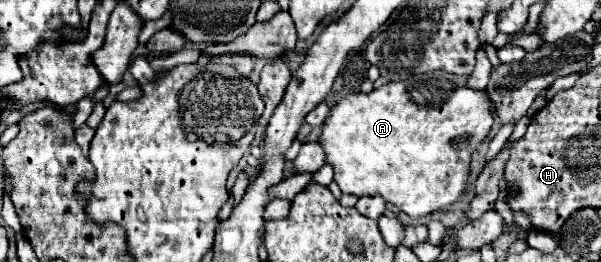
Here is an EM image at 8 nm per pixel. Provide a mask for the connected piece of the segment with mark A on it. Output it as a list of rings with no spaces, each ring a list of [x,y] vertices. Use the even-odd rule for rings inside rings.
[[[431,71],[409,77],[407,81],[385,83],[369,95],[349,93],[341,97],[329,109],[329,117],[319,135],[325,161],[333,167],[333,181],[339,185],[341,193],[357,197],[381,195],[385,203],[395,205],[407,216],[402,222],[404,225],[455,203],[465,193],[463,187],[469,177],[469,159],[493,125],[493,111],[487,93],[471,91],[465,83],[467,77]]]

